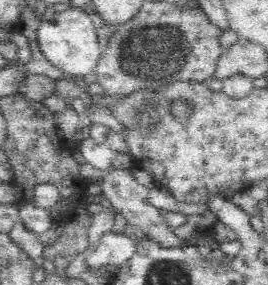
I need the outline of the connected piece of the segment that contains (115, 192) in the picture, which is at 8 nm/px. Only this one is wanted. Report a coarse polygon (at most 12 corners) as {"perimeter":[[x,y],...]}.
{"perimeter":[[108,168],[103,198],[127,220],[123,233],[165,249],[187,243],[173,233],[150,189],[130,170]]}

